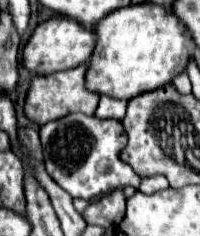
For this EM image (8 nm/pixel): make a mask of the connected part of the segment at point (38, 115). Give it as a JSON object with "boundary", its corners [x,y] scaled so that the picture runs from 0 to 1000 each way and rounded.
{"boundary":[[[400,275],[400,284],[300,301],[300,309],[260,309],[260,318],[230,318],[230,326],[160,326],[150,377],[140,377],[140,403],[130,403],[130,496],[210,538],[240,513],[270,513],[270,504],[290,504],[310,487],[350,487],[350,479],[470,487],[500,411],[490,411],[490,394],[430,386],[420,318],[430,318],[430,284]]]}

